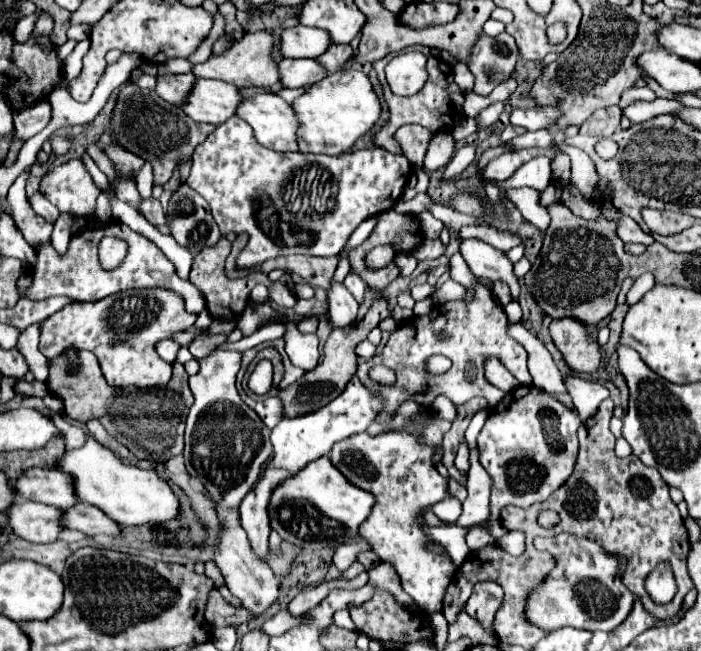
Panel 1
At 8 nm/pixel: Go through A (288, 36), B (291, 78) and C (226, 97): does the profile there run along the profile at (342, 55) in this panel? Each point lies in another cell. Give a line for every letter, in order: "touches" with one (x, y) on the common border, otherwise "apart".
A: touches (323, 51)
B: touches (321, 64)
C: apart

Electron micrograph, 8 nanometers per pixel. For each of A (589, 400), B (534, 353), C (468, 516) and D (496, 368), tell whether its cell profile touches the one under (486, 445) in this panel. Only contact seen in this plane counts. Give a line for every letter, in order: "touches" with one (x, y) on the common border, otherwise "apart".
A: touches (577, 414)
B: touches (544, 390)
C: touches (488, 475)
D: touches (513, 388)

